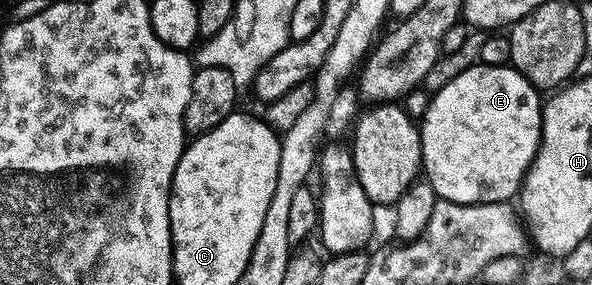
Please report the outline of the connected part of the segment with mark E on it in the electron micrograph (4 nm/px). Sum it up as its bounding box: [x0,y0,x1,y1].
[419,63,542,203]

